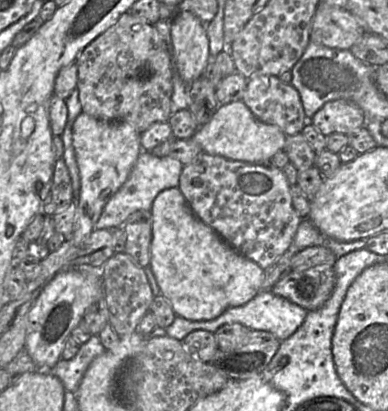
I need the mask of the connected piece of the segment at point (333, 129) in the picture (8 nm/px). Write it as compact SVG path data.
M344 99L326 102L309 122L325 136L332 133L348 135L366 126L366 118L361 108Z

